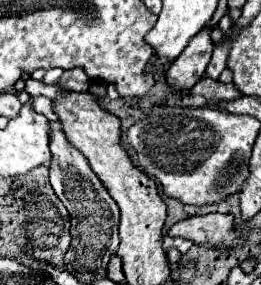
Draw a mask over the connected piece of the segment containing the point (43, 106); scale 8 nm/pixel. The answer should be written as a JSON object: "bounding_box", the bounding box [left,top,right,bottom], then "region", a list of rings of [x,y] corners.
{"bounding_box":[32,97,58,123],"region":[[[34,97],[32,103],[34,103],[34,109],[38,113],[42,113],[50,123],[56,123],[58,121],[58,115],[54,113],[54,105],[52,105],[50,99],[46,99],[46,97]]]}

